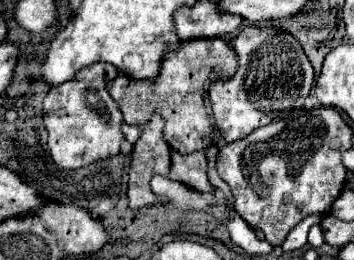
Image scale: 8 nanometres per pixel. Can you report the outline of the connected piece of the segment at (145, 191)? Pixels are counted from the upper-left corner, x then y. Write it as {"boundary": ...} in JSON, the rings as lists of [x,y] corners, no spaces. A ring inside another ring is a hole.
{"boundary":[[[153,114],[151,120],[143,126],[141,136],[131,152],[127,188],[131,208],[141,208],[155,202],[155,196],[149,188],[149,180],[153,174],[169,176],[169,168],[169,144],[165,142],[161,132],[161,116]]]}

